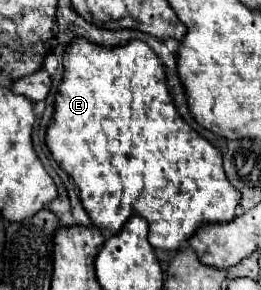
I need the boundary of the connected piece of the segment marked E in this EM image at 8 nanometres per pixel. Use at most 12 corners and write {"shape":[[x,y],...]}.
{"shape":[[147,43],[65,51],[45,141],[95,227],[235,219]]}

